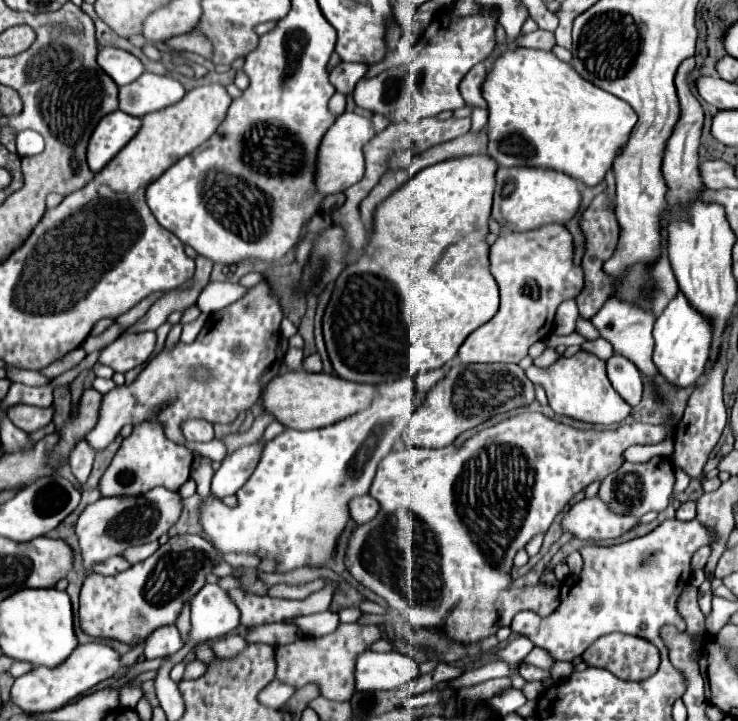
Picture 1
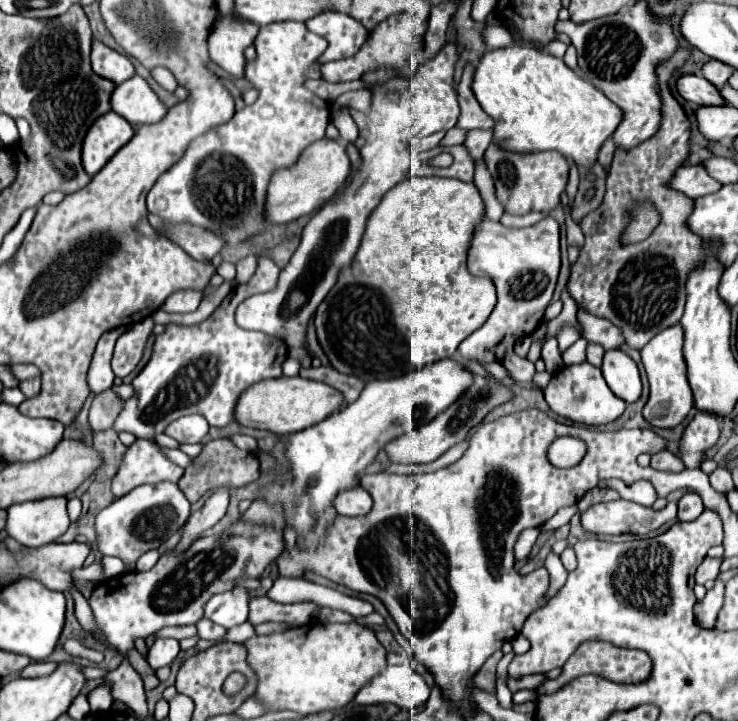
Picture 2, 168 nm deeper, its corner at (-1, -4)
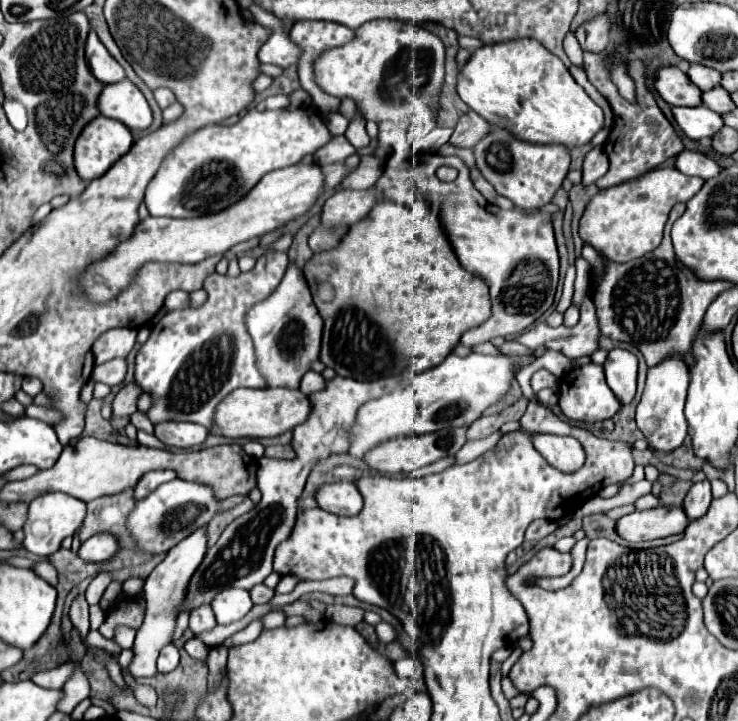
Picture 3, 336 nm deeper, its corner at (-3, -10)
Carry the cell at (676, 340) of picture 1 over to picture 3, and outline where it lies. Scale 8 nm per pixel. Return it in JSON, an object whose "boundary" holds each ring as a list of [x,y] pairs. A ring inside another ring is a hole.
{"boundary":[[[677,352],[665,356],[659,364],[647,370],[647,384],[643,390],[643,398],[637,406],[637,428],[645,434],[653,450],[671,452],[683,444],[689,430],[689,424],[683,414],[687,398],[687,382],[689,382],[689,366],[685,358]]]}

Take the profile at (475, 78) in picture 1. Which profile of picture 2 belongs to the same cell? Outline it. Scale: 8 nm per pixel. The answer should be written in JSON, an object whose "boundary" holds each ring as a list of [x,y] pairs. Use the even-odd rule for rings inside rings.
{"boundary":[[[467,62],[459,88],[457,88],[457,96],[459,96],[459,122],[457,128],[463,130],[489,130],[493,128],[493,118],[489,114],[483,112],[483,108],[479,106],[479,102],[475,100],[473,92],[471,92],[471,80],[473,80],[473,64]]]}

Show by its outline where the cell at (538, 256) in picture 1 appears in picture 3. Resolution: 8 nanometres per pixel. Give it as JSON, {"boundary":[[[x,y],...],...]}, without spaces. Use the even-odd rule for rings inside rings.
{"boundary":[[[415,152],[409,162],[401,166],[401,172],[399,168],[387,168],[375,186],[383,186],[383,198],[391,202],[401,200],[401,186],[405,186],[409,192],[415,188],[421,198],[437,204],[443,228],[447,230],[447,236],[461,266],[487,282],[491,290],[493,318],[489,318],[477,328],[467,330],[461,338],[463,346],[473,348],[497,336],[511,338],[515,334],[521,334],[553,304],[559,280],[559,254],[551,214],[527,214],[519,208],[501,210],[497,206],[491,206],[473,186],[467,164],[457,156]],[[443,164],[459,170],[459,176],[453,182],[441,182],[435,176],[435,170]]]}

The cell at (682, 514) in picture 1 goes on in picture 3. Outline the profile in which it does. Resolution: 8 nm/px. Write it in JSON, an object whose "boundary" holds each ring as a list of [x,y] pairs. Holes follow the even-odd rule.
{"boundary":[[[703,480],[693,484],[693,488],[689,490],[683,502],[683,510],[689,520],[697,520],[703,514],[707,514],[709,504],[711,504],[711,486],[709,486],[709,480]]]}

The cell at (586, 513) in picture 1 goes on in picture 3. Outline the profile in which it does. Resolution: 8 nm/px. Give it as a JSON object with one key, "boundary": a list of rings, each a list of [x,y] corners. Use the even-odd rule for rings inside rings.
{"boundary":[[[657,506],[645,512],[631,512],[615,522],[617,534],[627,542],[643,542],[681,534],[689,520],[681,506]]]}

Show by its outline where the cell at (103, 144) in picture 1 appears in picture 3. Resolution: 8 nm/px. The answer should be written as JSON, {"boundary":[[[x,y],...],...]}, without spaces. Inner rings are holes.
{"boundary":[[[99,116],[85,126],[75,146],[75,168],[85,182],[91,182],[127,154],[131,144],[133,136],[123,122]]]}

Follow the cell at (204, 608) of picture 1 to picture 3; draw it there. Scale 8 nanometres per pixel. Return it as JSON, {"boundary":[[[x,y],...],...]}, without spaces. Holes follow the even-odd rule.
{"boundary":[[[231,588],[231,590],[223,590],[215,596],[215,602],[211,604],[215,618],[219,624],[231,624],[241,620],[251,608],[251,596],[247,590],[239,590],[239,588]]]}

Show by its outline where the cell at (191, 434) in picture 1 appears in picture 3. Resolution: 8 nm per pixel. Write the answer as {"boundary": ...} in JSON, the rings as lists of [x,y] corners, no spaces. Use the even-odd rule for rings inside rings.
{"boundary":[[[163,422],[159,426],[155,426],[155,436],[165,442],[167,446],[175,446],[175,448],[195,448],[201,446],[207,438],[209,430],[205,426],[197,426],[197,424],[187,424],[187,422]]]}

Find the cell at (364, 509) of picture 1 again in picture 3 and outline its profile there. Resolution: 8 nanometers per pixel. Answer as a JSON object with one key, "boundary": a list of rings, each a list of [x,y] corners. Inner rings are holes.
{"boundary":[[[353,482],[325,484],[317,492],[317,504],[337,516],[355,516],[363,508],[363,498]]]}

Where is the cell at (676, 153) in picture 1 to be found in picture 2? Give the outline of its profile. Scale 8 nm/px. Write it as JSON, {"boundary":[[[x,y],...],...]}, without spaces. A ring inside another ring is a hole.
{"boundary":[[[669,86],[661,88],[661,104],[663,118],[657,136],[631,150],[615,150],[605,200],[579,222],[585,234],[585,246],[569,278],[569,292],[577,304],[595,316],[611,320],[625,336],[625,342],[637,350],[665,328],[679,324],[687,298],[685,280],[701,264],[701,238],[685,226],[687,216],[693,212],[693,200],[665,186],[689,154],[691,124],[671,96]],[[637,200],[653,202],[661,214],[661,224],[647,240],[623,246],[619,236],[627,224],[627,208]]]}

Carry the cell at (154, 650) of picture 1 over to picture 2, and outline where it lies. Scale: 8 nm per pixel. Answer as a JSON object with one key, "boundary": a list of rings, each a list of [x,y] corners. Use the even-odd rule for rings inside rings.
{"boundary":[[[157,638],[149,650],[147,662],[153,670],[157,670],[161,666],[169,666],[177,658],[179,650],[181,648],[179,648],[179,642],[175,638]]]}

